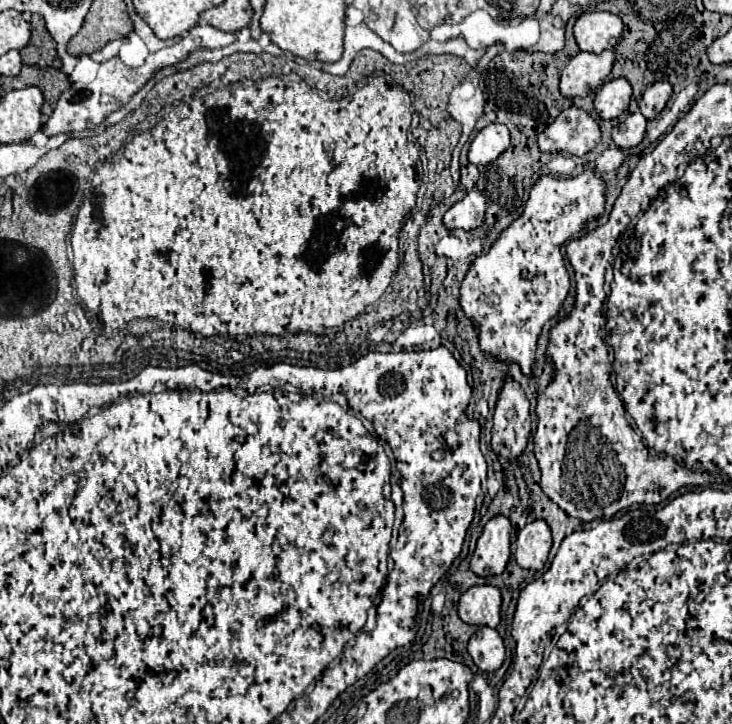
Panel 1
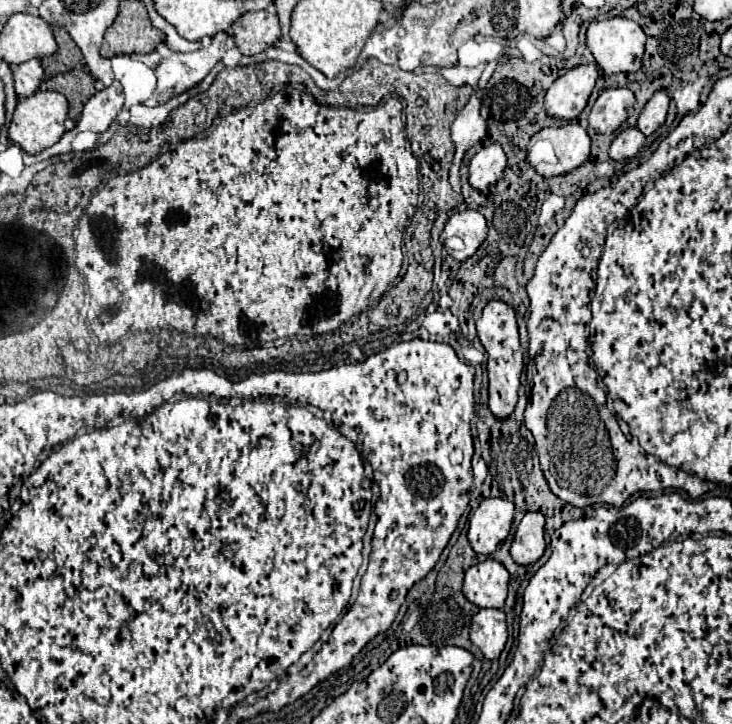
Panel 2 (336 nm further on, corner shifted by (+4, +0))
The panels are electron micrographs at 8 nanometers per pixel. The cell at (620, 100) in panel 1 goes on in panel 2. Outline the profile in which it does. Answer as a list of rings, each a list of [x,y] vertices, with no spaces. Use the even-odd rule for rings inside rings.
[[[609,88],[595,100],[589,126],[599,134],[611,134],[633,114],[633,106],[635,96],[629,88]]]

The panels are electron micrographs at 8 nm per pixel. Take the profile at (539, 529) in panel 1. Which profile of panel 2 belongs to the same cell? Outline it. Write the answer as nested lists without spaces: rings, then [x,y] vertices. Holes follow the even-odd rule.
[[[527,512],[517,526],[511,556],[517,564],[535,564],[545,552],[545,518],[539,512]]]

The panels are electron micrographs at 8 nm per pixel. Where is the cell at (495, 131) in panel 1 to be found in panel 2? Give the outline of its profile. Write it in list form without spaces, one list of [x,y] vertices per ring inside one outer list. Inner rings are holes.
[[[489,144],[481,148],[469,162],[469,184],[475,190],[485,192],[497,180],[503,178],[507,158],[499,144]]]

